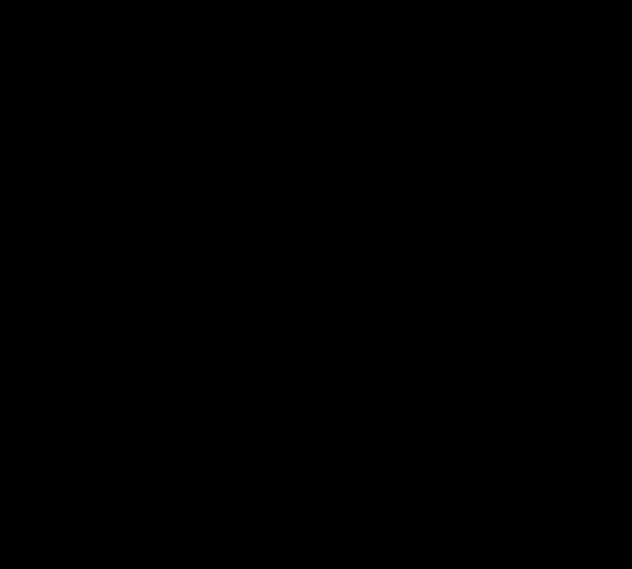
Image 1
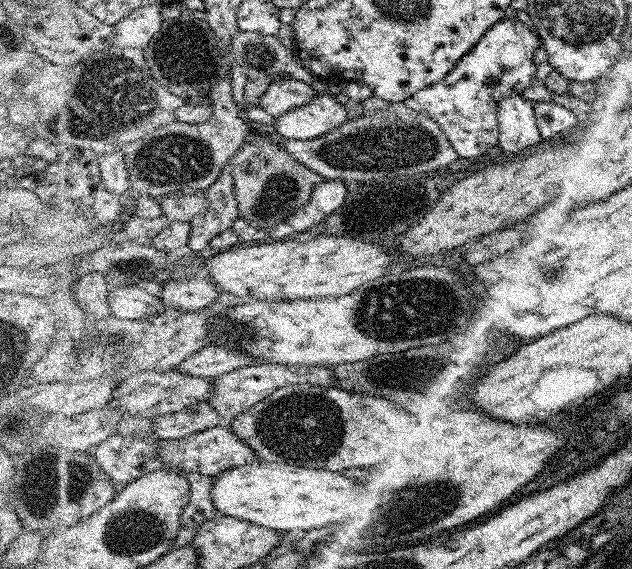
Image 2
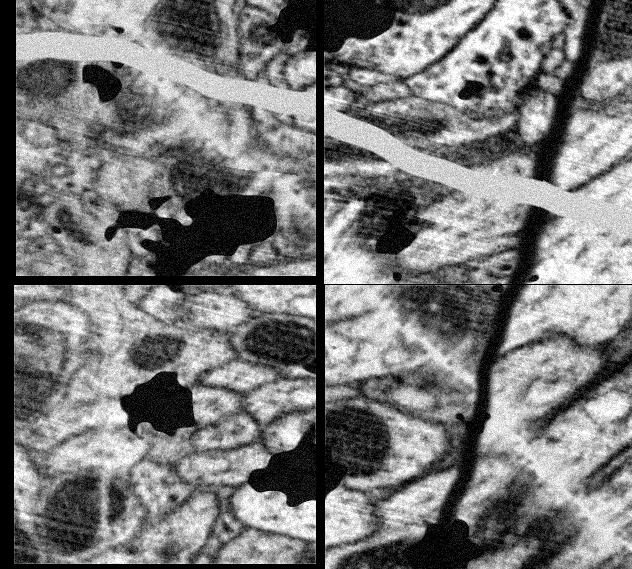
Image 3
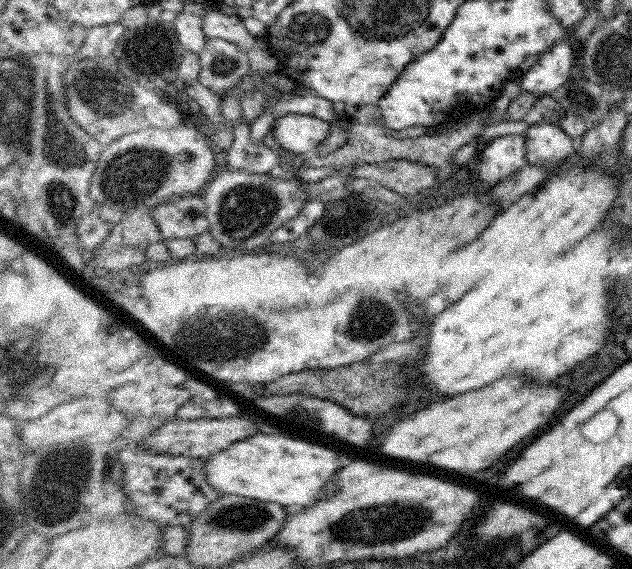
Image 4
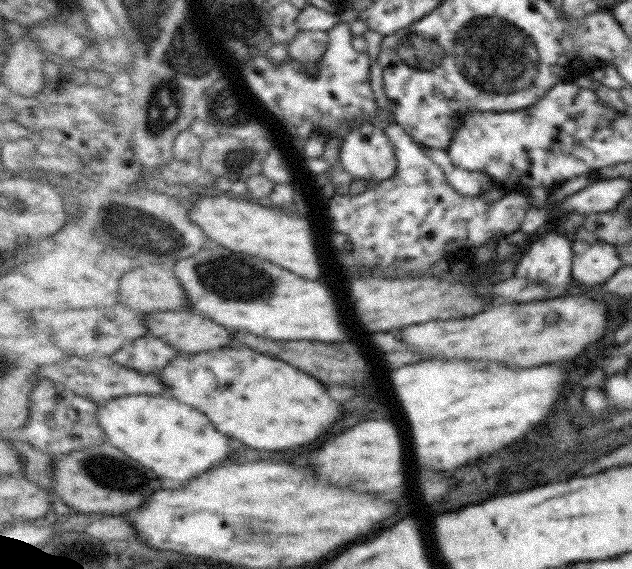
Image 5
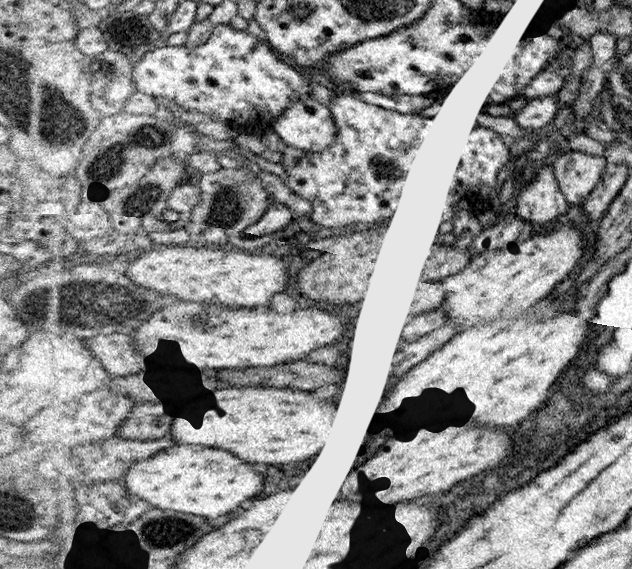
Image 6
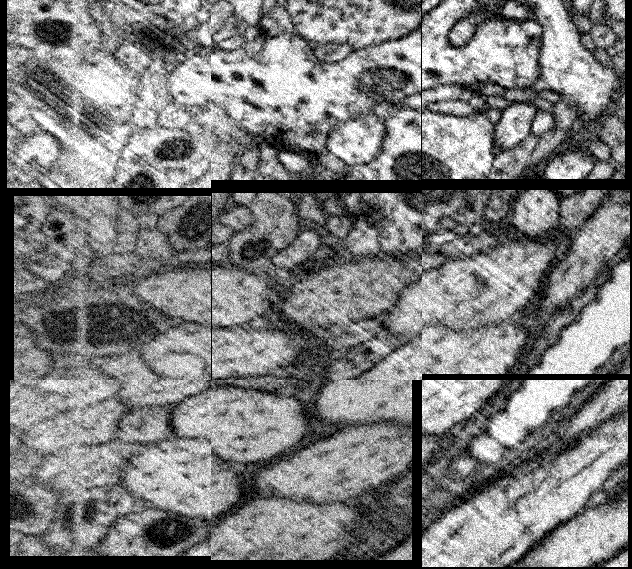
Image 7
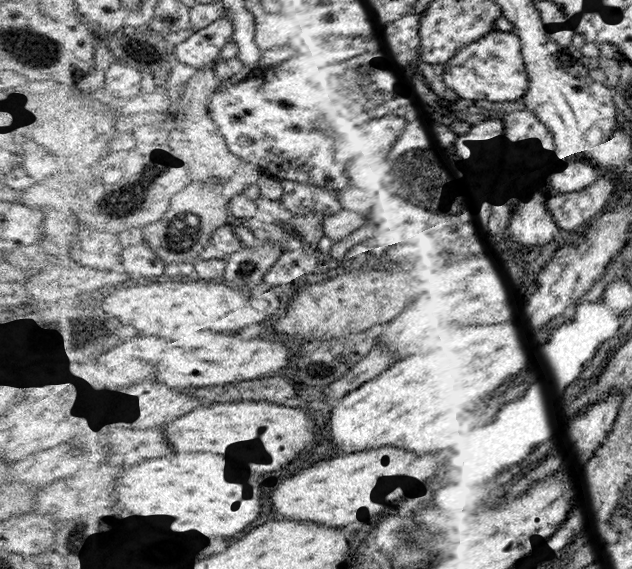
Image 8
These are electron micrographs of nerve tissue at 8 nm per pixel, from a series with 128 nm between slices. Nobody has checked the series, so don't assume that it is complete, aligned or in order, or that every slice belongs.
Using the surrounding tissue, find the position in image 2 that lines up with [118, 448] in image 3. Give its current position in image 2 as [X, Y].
[76, 435]

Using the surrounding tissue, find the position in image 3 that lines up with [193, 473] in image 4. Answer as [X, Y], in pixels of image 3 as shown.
[198, 509]

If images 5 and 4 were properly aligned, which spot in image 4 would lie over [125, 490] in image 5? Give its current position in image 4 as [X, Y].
[240, 533]

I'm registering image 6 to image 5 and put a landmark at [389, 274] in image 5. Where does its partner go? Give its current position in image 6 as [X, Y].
[364, 214]

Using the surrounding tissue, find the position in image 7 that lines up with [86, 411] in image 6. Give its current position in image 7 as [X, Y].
[106, 408]

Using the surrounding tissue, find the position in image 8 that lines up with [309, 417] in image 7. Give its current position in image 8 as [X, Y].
[343, 426]

